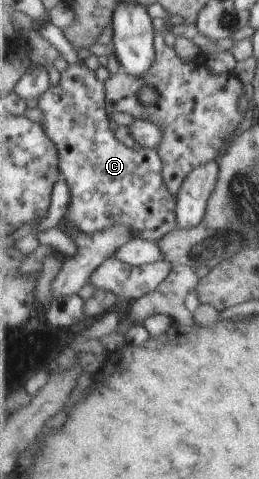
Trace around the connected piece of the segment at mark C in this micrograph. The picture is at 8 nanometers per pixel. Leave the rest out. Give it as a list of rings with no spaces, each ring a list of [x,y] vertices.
[[[79,60],[61,72],[59,82],[51,84],[36,103],[43,113],[45,132],[60,153],[61,177],[71,189],[71,204],[64,221],[69,224],[69,228],[87,234],[115,226],[129,226],[139,239],[159,241],[178,228],[177,201],[165,182],[164,161],[157,149],[142,147],[135,150],[115,138],[106,108],[106,83],[99,81],[96,72],[87,68],[84,61]]]

